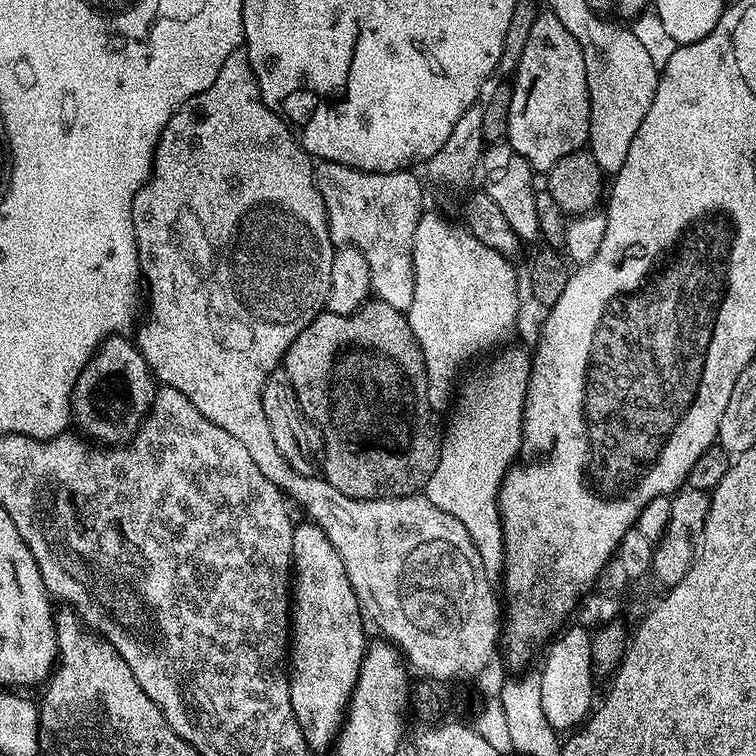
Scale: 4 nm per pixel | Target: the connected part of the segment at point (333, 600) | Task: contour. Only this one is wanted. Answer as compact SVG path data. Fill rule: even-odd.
M306 522L306 524L297 523L292 530L292 567L294 569L294 603L290 608L290 702L294 714L298 718L298 726L304 735L304 741L308 743L309 749L313 753L324 752L335 745L340 729L346 719L346 713L352 698L352 691L356 689L356 679L360 676L360 668L364 664L366 655L366 639L364 640L364 624L360 621L360 604L358 594L352 589L352 582L346 572L346 566L342 562L342 558L338 554L338 550L334 550L334 546L330 542L330 538L326 536L323 529L316 523Z

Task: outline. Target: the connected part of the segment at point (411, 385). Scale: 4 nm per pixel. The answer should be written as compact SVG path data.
M375 298L369 299L361 304L356 311L346 316L346 324L342 322L342 318L336 318L336 314L325 310L314 318L314 322L310 322L310 326L306 326L306 330L302 330L302 334L298 334L298 338L294 338L294 342L288 348L288 353L285 354L282 361L283 375L292 383L292 391L295 392L300 407L305 410L316 408L317 414L321 416L318 432L319 435L320 432L324 435L324 444L322 440L322 456L324 452L323 479L328 480L330 486L342 490L342 494L346 494L350 498L389 500L399 496L415 496L421 490L427 489L430 474L434 474L434 470L440 461L442 440L439 435L436 437L436 424L432 421L434 409L432 403L428 401L428 387L424 385L424 372L421 372L420 354L416 351L416 344L413 343L411 332L408 332L408 324L404 324L406 319L408 319L407 315L394 310L394 306L386 306L386 302Z

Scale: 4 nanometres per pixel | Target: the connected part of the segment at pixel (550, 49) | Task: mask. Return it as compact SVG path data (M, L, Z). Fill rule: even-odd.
M544 10L537 15L534 26L530 26L530 38L526 38L526 50L522 50L522 58L516 67L514 79L511 81L512 101L510 102L507 143L512 145L522 158L532 167L533 173L547 174L556 165L558 158L566 158L566 154L579 152L588 143L590 130L590 98L586 82L586 62L582 62L582 50L578 42L574 42L574 34L558 22L551 10Z

